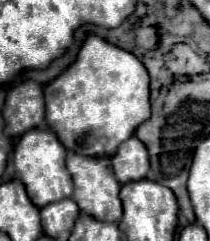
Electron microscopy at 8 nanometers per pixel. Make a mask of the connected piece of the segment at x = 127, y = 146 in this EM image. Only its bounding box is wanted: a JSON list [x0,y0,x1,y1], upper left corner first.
[111,135,149,183]

